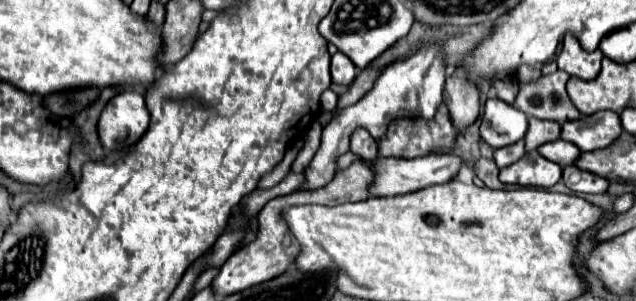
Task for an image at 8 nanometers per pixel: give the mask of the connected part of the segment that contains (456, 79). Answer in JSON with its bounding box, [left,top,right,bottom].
[443,68,479,132]

